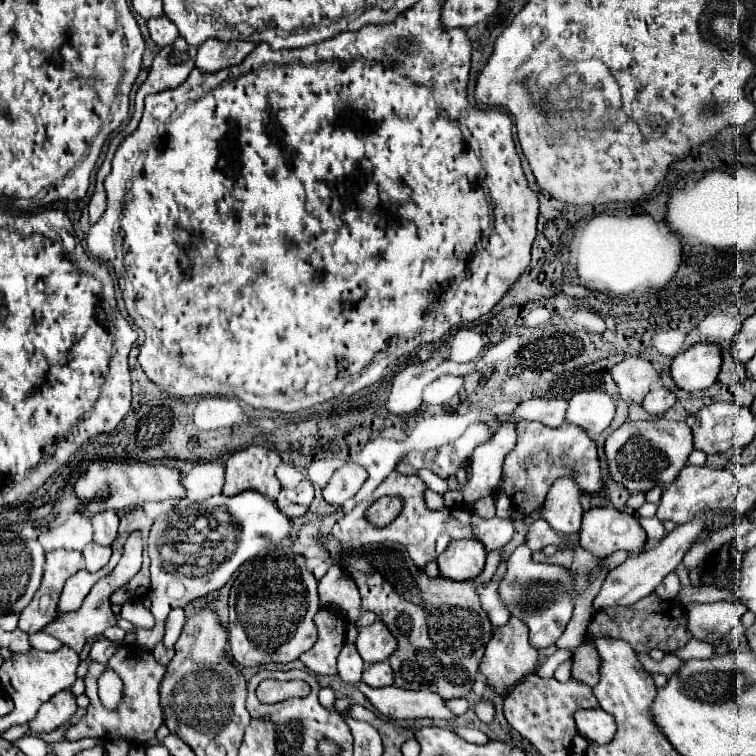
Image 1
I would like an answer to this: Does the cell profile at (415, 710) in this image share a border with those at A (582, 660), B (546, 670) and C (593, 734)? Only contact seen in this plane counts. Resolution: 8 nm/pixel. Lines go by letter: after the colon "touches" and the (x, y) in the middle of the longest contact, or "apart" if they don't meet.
A: apart
B: apart
C: apart

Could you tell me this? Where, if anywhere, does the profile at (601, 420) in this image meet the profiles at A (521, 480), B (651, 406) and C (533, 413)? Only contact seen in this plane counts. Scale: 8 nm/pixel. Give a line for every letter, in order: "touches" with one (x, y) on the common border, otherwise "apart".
A: touches (579, 428)
B: apart
C: touches (565, 411)

